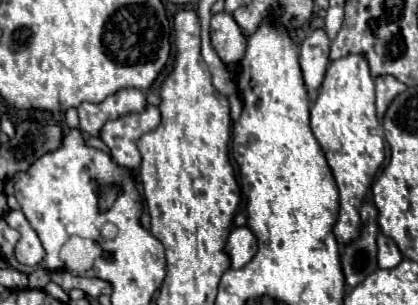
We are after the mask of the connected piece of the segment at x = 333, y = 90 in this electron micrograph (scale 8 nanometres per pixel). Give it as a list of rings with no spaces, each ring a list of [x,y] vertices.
[[[346,54],[344,58],[330,62],[318,98],[310,106],[310,126],[324,150],[340,192],[340,212],[334,224],[334,234],[338,240],[350,242],[358,236],[358,210],[364,196],[386,158],[384,131],[374,108],[374,78],[370,76],[364,54]]]

